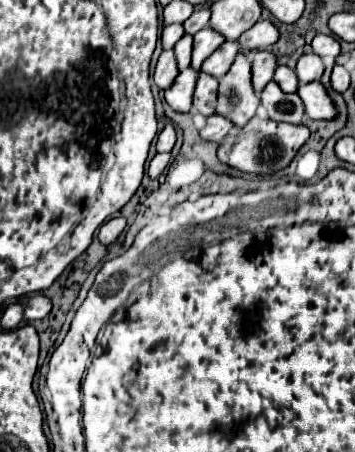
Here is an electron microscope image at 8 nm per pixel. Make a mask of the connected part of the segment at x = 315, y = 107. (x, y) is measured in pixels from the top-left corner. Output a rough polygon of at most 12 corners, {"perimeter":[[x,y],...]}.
{"perimeter":[[319,82],[301,84],[297,90],[305,114],[329,120],[335,108]]}

